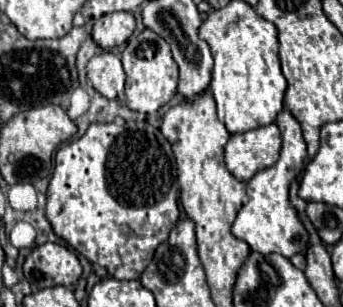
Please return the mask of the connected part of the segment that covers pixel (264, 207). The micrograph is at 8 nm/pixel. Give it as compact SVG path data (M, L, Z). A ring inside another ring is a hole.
M287 105L283 111L277 115L277 127L281 129L283 135L283 147L281 147L281 157L275 165L261 169L249 183L247 183L247 197L249 201L241 207L237 213L237 219L233 223L231 233L245 241L253 251L269 255L269 253L281 253L283 257L293 257L295 253L305 253L309 247L309 235L303 227L303 223L297 217L297 211L289 203L289 185L299 173L299 169L305 165L307 159L307 149L303 139L301 125L297 119L291 115Z

